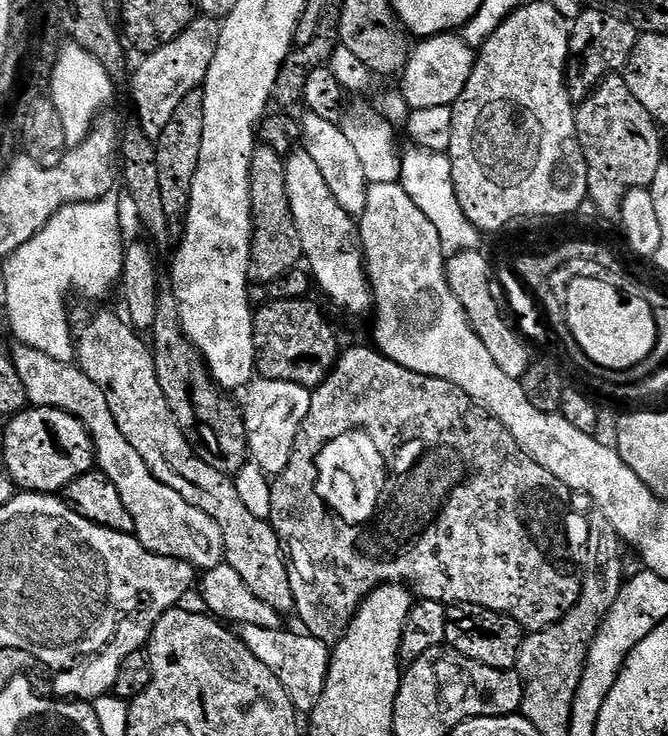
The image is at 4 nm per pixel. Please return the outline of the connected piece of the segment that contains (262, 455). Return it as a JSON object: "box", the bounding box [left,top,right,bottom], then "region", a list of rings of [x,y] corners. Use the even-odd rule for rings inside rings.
{"box":[242,378,312,478],"region":[[[256,378],[248,385],[246,395],[242,411],[251,463],[257,464],[270,478],[279,478],[286,466],[290,466],[300,428],[306,422],[306,414],[310,414],[312,392],[294,382]]]}

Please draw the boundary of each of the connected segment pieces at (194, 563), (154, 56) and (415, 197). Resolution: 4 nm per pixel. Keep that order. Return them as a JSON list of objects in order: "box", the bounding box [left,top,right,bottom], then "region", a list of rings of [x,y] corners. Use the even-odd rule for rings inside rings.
[{"box":[12,343,225,570],"region":[[[17,343],[12,348],[12,361],[18,370],[18,376],[22,378],[22,386],[26,386],[29,405],[37,408],[61,408],[74,414],[74,418],[84,423],[96,447],[99,471],[104,472],[106,478],[114,482],[114,486],[118,486],[118,494],[122,494],[122,502],[134,518],[134,535],[141,546],[159,556],[186,562],[197,570],[207,570],[225,563],[222,530],[218,530],[218,522],[214,522],[210,514],[202,514],[198,506],[190,506],[190,502],[186,502],[182,494],[170,490],[170,486],[154,478],[150,466],[142,462],[142,454],[138,454],[138,450],[134,450],[134,446],[126,442],[122,430],[118,430],[118,422],[114,422],[114,414],[110,414],[110,406],[106,403],[106,394],[102,394],[102,390],[98,390],[98,386],[94,386],[94,382],[86,378],[86,374],[79,366],[75,363],[58,362],[58,358],[50,358],[50,354],[42,354],[42,350],[34,350],[22,343]]]},{"box":[131,16,220,138],"region":[[[197,16],[174,42],[162,46],[158,50],[147,53],[144,60],[131,73],[132,76],[132,100],[136,103],[136,112],[140,115],[139,127],[144,133],[153,138],[159,138],[162,130],[166,130],[166,122],[174,118],[174,110],[182,103],[186,94],[203,89],[204,79],[210,70],[210,62],[214,62],[214,54],[218,54],[220,45],[219,19],[205,16]]]},{"box":[399,146,482,257],"region":[[[417,146],[409,147],[409,149],[408,153],[405,151],[401,155],[399,184],[406,190],[406,194],[410,194],[410,198],[414,201],[414,206],[418,206],[418,210],[422,210],[422,214],[426,214],[426,218],[430,218],[430,223],[434,226],[434,230],[438,230],[438,238],[442,242],[442,250],[445,257],[456,256],[460,252],[477,251],[481,247],[482,233],[479,228],[476,228],[470,222],[470,218],[466,218],[466,214],[462,214],[462,206],[458,206],[458,194],[454,194],[452,163],[449,162],[447,155],[442,152],[431,152],[428,149]]]}]

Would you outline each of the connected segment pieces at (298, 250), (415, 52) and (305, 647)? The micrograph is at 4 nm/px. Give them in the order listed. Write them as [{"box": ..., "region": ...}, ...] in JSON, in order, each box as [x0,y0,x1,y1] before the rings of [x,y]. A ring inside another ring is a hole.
[{"box":[250,146,305,284],"region":[[[257,146],[250,162],[250,194],[252,195],[252,266],[250,272],[262,284],[269,284],[282,278],[305,259],[302,238],[298,238],[298,226],[290,210],[290,194],[286,194],[284,161],[285,157],[274,154],[272,148]]]},{"box":[398,32,477,111],"region":[[[450,32],[429,36],[417,44],[420,45],[417,48],[415,45],[408,53],[408,65],[404,67],[398,91],[404,95],[411,111],[435,107],[451,108],[462,94],[462,90],[466,90],[466,82],[470,82],[470,74],[476,65],[477,49],[466,43],[463,35]]]},{"box":[238,625,330,713],"region":[[[239,625],[238,635],[244,645],[282,682],[286,694],[292,699],[297,713],[311,713],[312,707],[322,698],[322,690],[326,686],[326,674],[330,661],[329,645],[318,638],[296,632],[284,632],[283,627],[266,630],[262,626]]]}]

